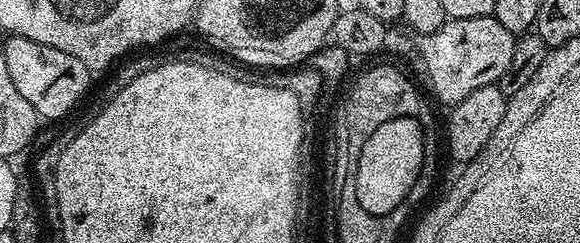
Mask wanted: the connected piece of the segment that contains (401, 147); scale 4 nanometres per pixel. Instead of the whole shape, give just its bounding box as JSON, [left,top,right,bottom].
[355,117,424,214]

